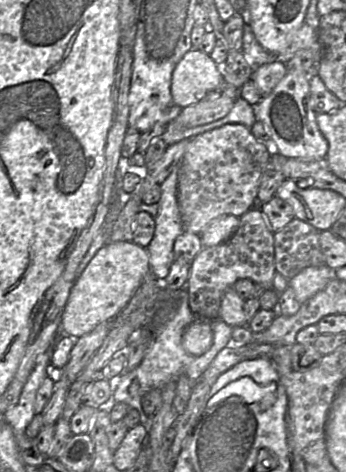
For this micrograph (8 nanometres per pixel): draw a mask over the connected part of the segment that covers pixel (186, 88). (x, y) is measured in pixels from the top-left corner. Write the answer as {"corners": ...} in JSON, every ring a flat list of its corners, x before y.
{"corners":[[191,49,173,70,170,87,173,102,181,108,197,103,223,81,221,66,209,54]]}

